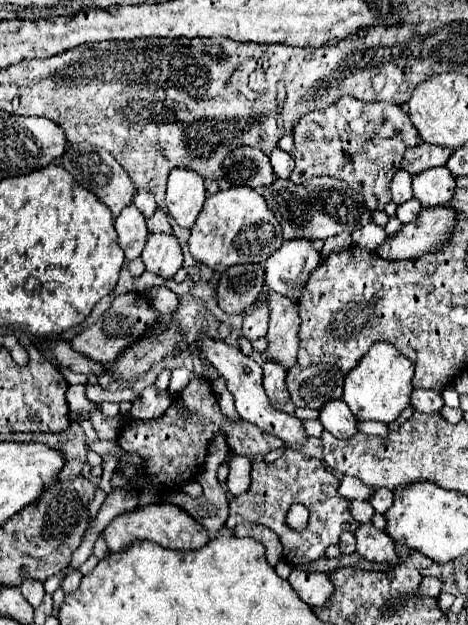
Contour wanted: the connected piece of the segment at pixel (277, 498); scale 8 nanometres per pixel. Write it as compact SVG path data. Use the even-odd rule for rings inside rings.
M287 448L287 452L279 460L271 464L265 464L263 460L255 460L251 466L253 466L251 468L251 488L243 492L241 496L235 496L229 502L231 512L225 524L229 530L245 522L263 524L271 528L283 544L283 558L291 564L307 564L311 560L325 556L325 550L331 544L339 542L341 532L357 530L359 524L351 516L351 506L349 506L351 502L339 496L339 478L333 472L329 472L319 460L307 458L301 452ZM295 502L307 506L307 510L311 512L309 524L301 532L289 528L285 522L285 516L291 504Z

